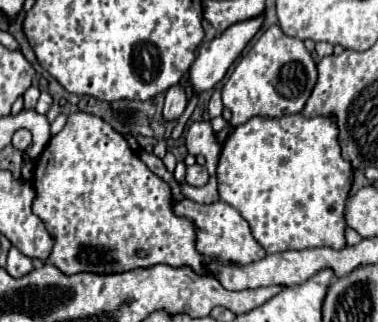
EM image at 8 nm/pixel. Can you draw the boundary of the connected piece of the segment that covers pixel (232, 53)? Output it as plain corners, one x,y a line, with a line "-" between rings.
262,16
252,18
248,22
238,22
230,26
224,34
200,46
196,62
192,62
186,74
188,84
196,94
212,90
224,78
226,70
242,54
244,46
252,40
252,36
260,30
260,24

